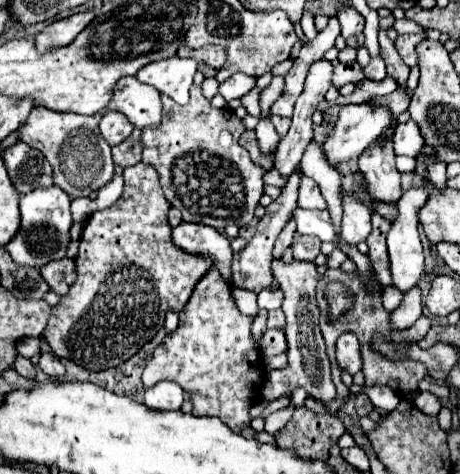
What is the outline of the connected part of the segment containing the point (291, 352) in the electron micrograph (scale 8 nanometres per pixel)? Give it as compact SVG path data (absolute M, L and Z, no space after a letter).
M280 257L272 259L272 273L284 291L282 311L286 315L284 333L288 343L288 367L268 373L268 379L262 387L262 401L250 409L252 419L259 417L270 401L290 393L294 387L304 387L308 395L316 397L318 401L328 401L336 397L336 389L330 379L330 361L324 351L324 339L320 333L320 307L316 301L316 285L320 277L318 267L310 261L296 259L292 259L292 263L284 263Z

